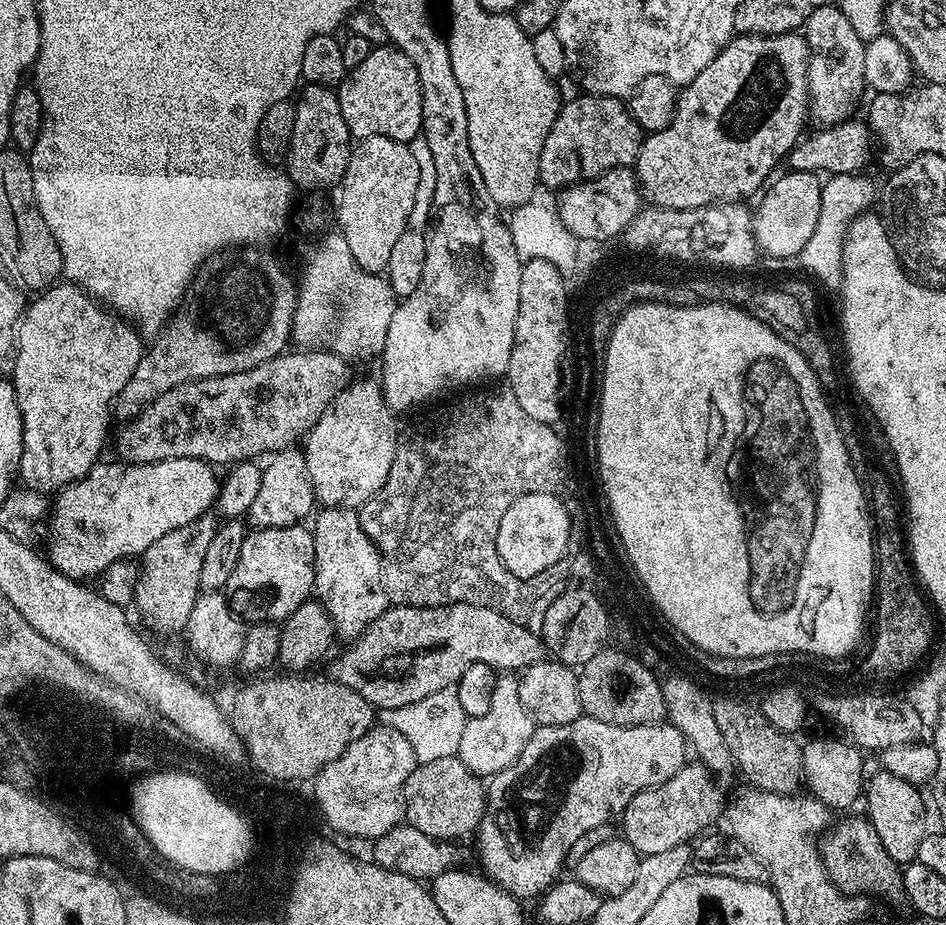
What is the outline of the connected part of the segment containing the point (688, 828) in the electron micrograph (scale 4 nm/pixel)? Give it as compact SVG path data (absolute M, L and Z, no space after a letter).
M688 762L666 782L634 794L622 813L623 839L628 840L641 857L662 854L662 850L695 841L703 833L700 832L703 828L721 819L726 807L726 796L712 780L715 780L713 773L705 764Z

